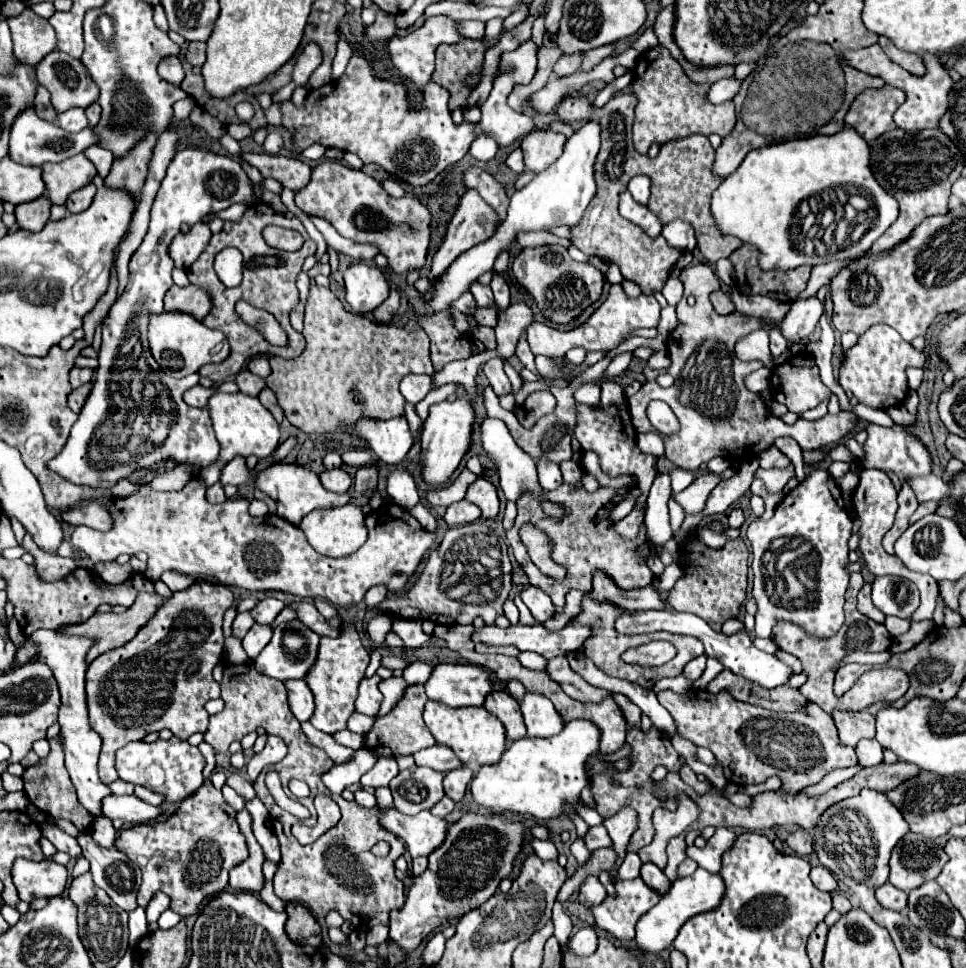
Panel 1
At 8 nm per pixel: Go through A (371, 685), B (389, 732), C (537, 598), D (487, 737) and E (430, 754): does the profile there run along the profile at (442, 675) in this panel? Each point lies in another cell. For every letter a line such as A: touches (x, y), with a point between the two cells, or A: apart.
A: apart
B: touches (424, 691)
C: apart
D: touches (452, 706)
E: apart

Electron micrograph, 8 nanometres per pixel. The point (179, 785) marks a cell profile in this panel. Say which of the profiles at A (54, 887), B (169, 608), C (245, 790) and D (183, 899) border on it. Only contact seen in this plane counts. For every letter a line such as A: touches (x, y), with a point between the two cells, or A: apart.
A: apart
B: touches (115, 753)
C: apart
D: touches (194, 792)

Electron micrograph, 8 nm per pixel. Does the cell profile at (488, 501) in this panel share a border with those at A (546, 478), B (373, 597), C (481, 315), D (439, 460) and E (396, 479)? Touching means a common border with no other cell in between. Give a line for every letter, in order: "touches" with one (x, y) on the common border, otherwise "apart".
A: apart
B: apart
C: apart
D: apart
E: apart

